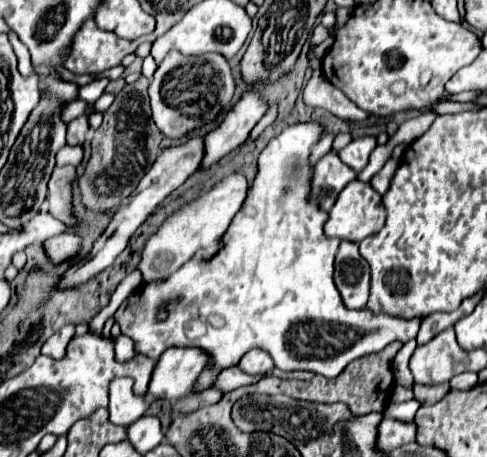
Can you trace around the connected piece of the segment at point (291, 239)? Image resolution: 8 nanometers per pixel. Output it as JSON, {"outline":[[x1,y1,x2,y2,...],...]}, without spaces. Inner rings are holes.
{"outline":[[307,122,287,126,281,134,271,138,259,156,259,172,253,186,249,188,247,200,221,238,221,250,209,260,195,254,195,258,183,264,169,278,145,284,115,312,115,322,121,326,121,332,137,342,139,354,145,354,153,360,171,346,199,346,207,350,213,356,213,364,209,372,201,374,197,382,197,392,203,392,211,386,211,382,215,380,215,370,235,366,239,358,251,348,267,350,279,370,309,370,327,378,335,378,349,362,371,352,379,352,393,340,407,342,419,332,421,318,391,318,387,314,371,314,371,310,365,308,347,310,347,306,343,306,341,294,335,288,333,280,339,240,325,236,323,226,329,216,327,212,319,210,315,202,307,200,311,190,311,168,307,158,311,146,321,136,321,130,323,128,317,122],[163,304,167,304,167,316,165,320,159,320],[197,320,205,324,205,332,197,338,191,338,191,334,187,332,191,322]]}

